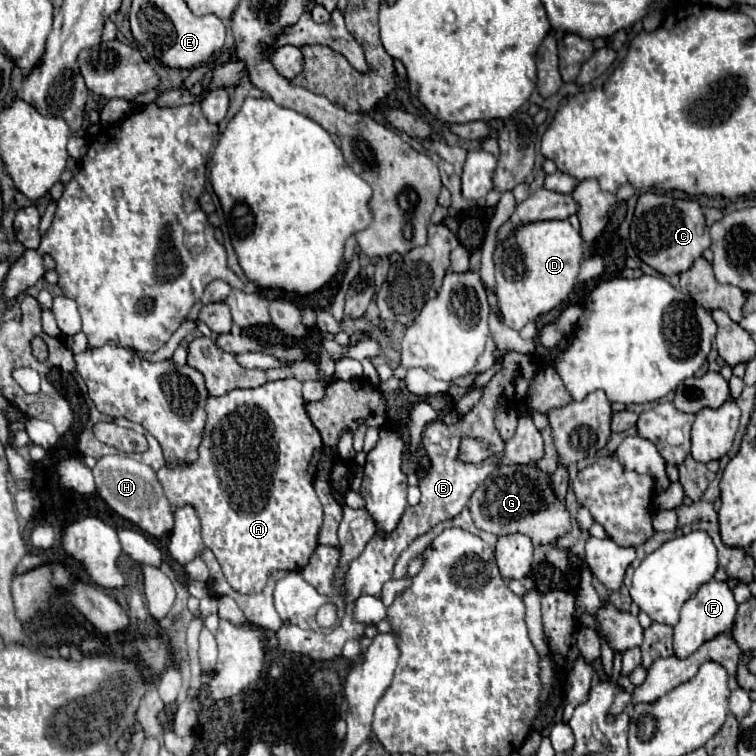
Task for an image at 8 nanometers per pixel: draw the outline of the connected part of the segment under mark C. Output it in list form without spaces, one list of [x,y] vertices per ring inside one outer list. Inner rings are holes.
[[[644,192],[636,204],[630,226],[630,242],[642,262],[664,276],[672,276],[686,272],[690,264],[702,256],[702,252],[710,246],[710,234],[704,222],[704,212],[696,200],[680,200],[664,194]]]

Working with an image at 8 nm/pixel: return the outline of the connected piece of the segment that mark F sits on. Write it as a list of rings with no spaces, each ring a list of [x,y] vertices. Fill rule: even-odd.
[[[712,580],[700,586],[700,590],[682,606],[680,622],[674,626],[674,654],[678,658],[686,658],[692,652],[696,652],[700,644],[704,644],[706,640],[712,640],[716,634],[730,630],[734,624],[736,610],[738,610],[738,604],[726,582]]]

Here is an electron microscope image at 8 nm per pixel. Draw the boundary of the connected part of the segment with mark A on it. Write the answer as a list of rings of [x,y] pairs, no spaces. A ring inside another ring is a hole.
[[[284,378],[266,382],[258,388],[236,388],[218,398],[210,396],[206,412],[206,434],[198,448],[200,460],[188,466],[156,470],[170,502],[170,510],[174,512],[180,506],[192,506],[196,510],[202,524],[204,546],[210,546],[222,572],[228,572],[228,582],[232,586],[244,586],[246,570],[298,572],[308,564],[316,550],[318,530],[322,526],[322,504],[314,492],[322,440],[306,414],[302,382],[296,378]]]

